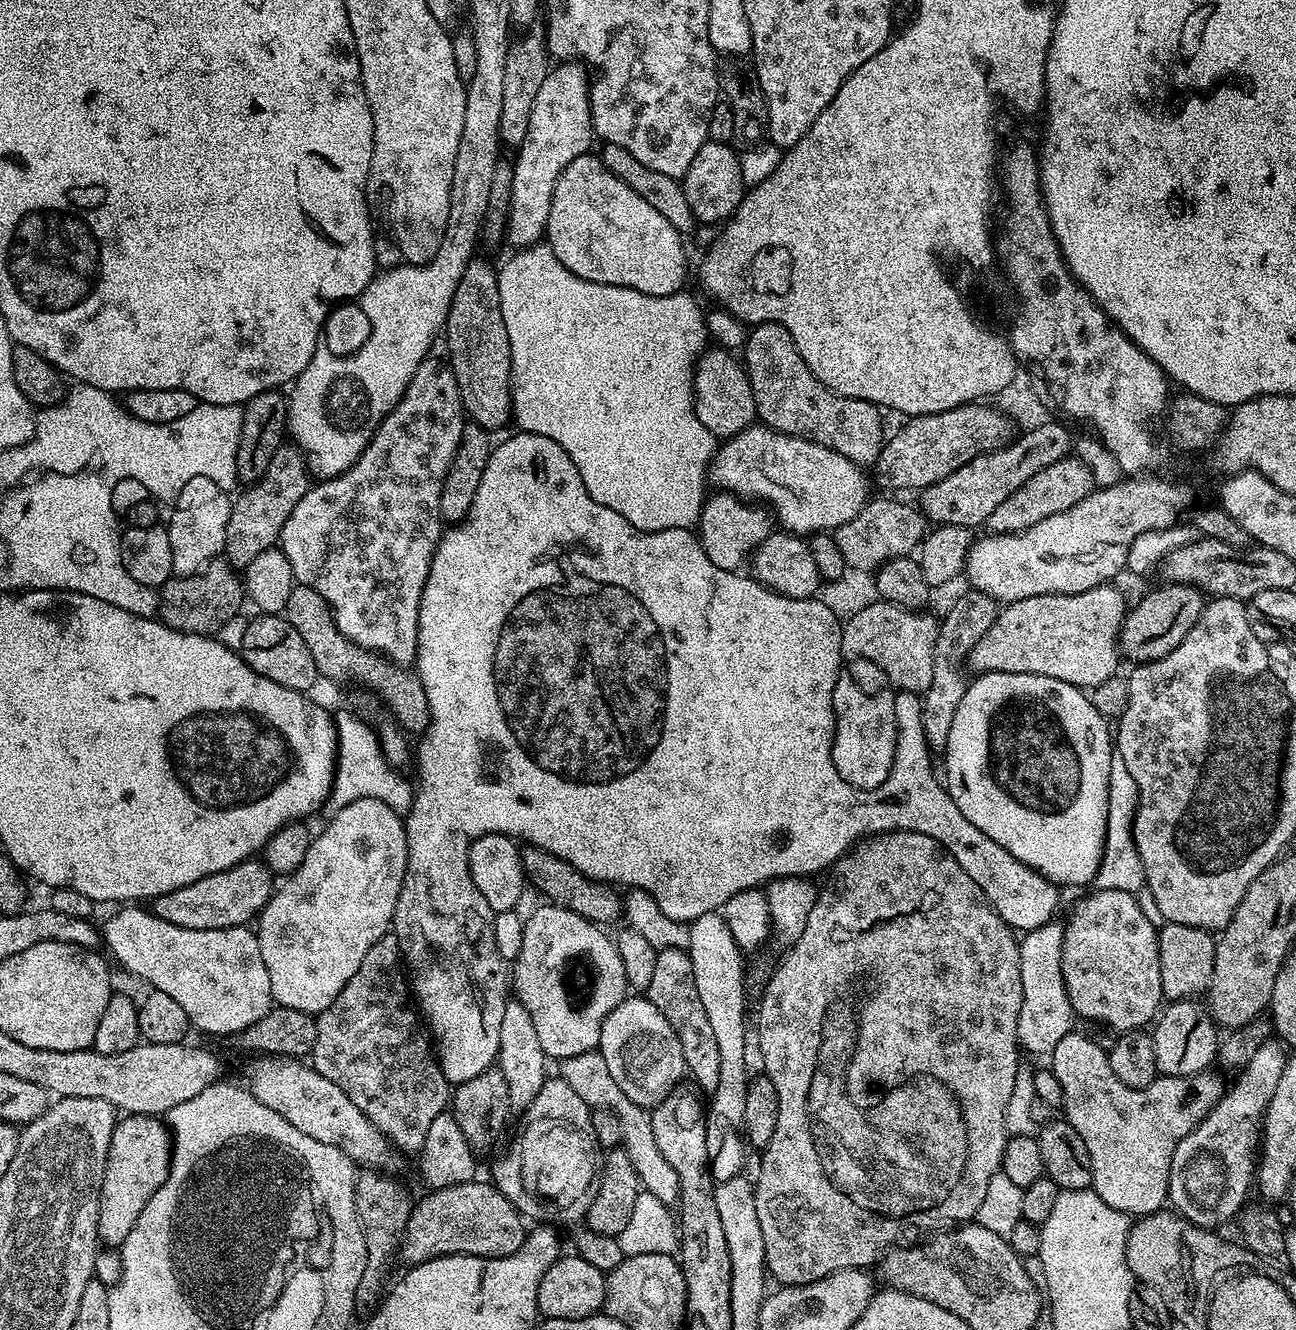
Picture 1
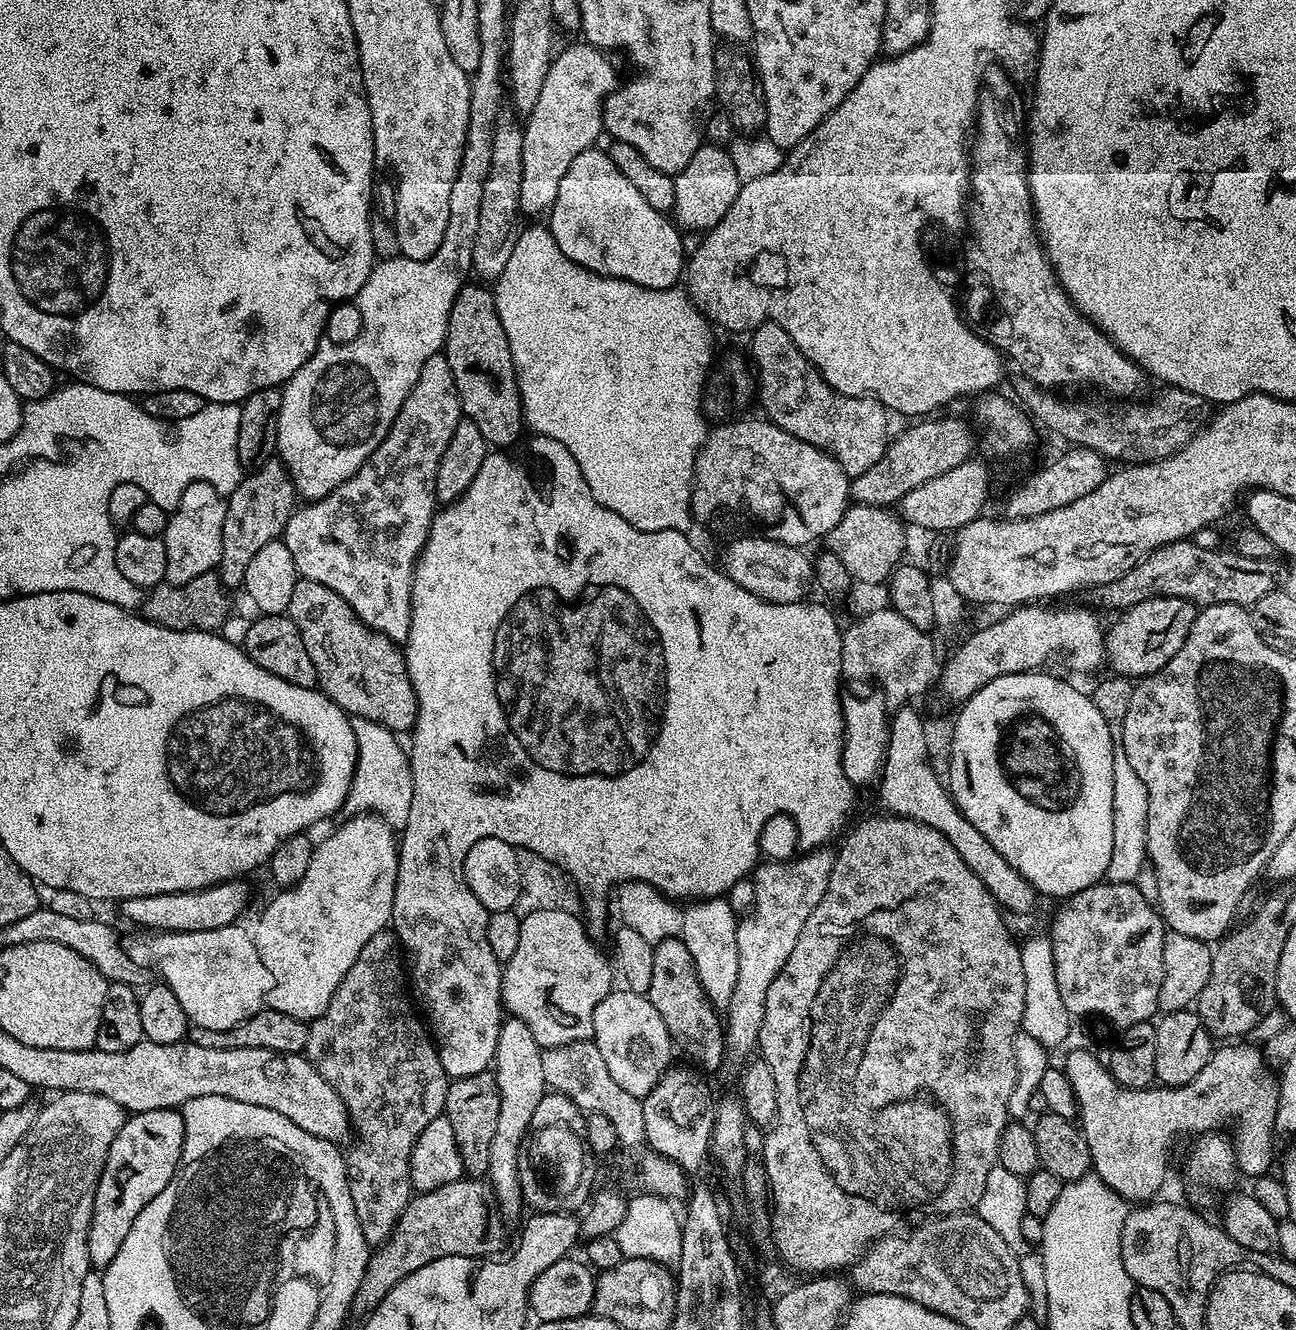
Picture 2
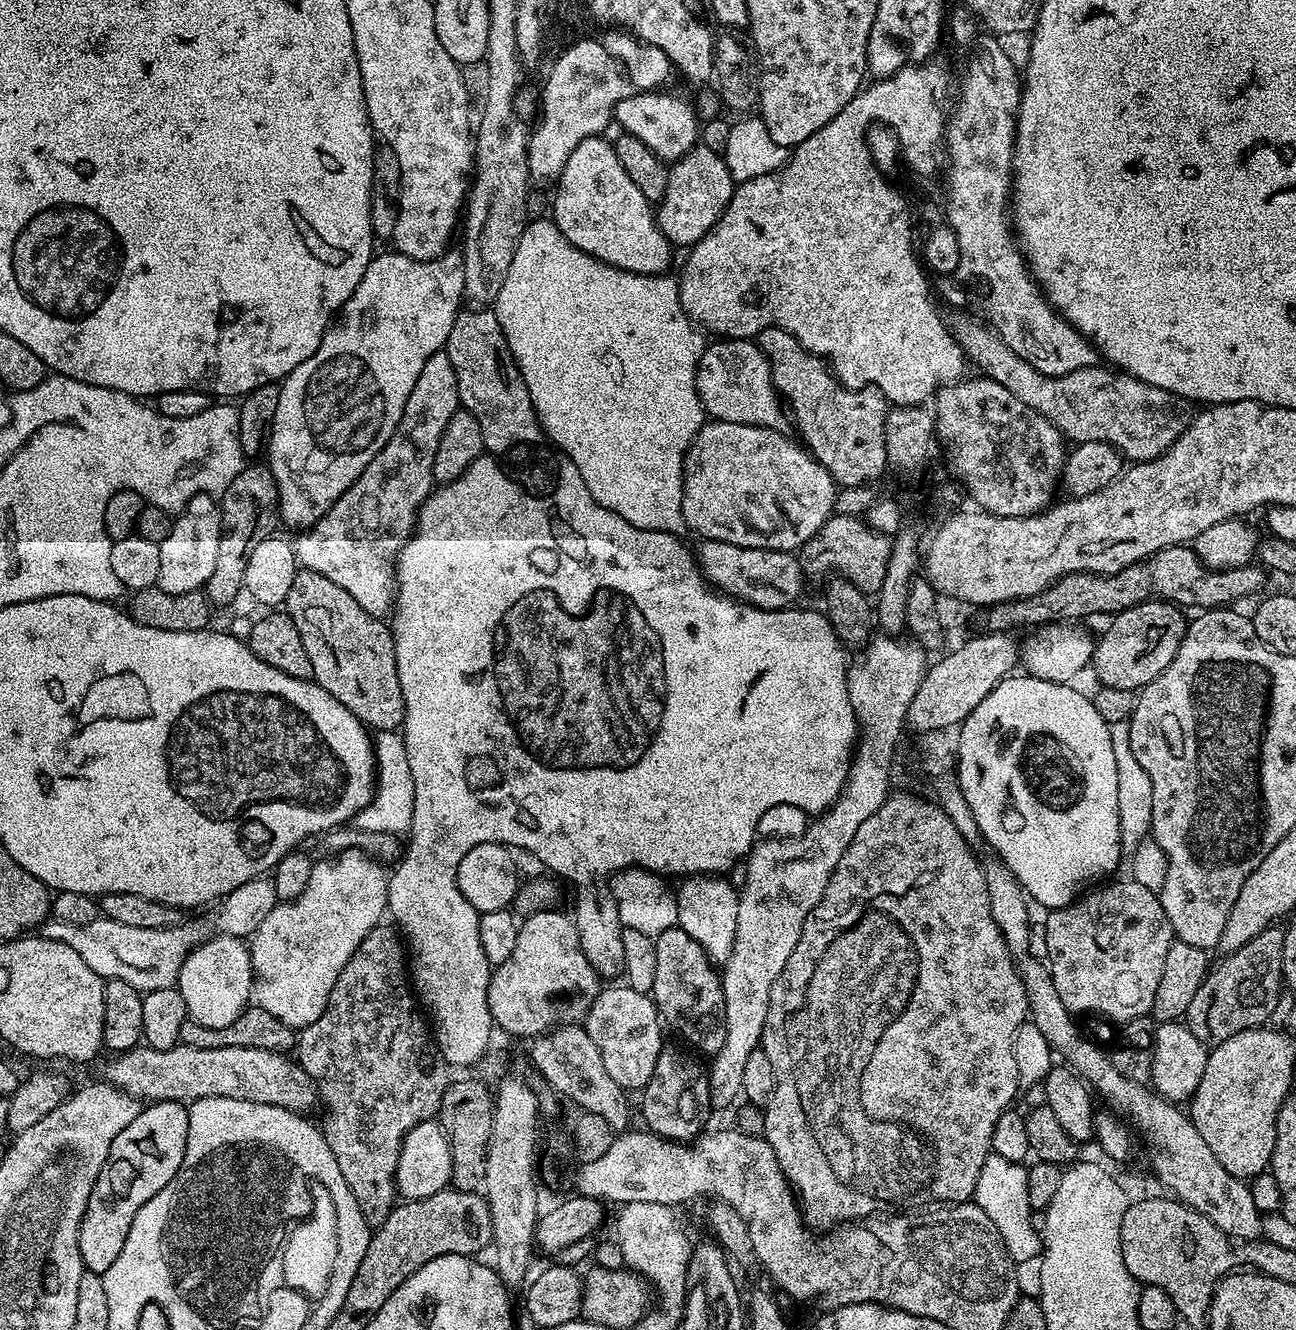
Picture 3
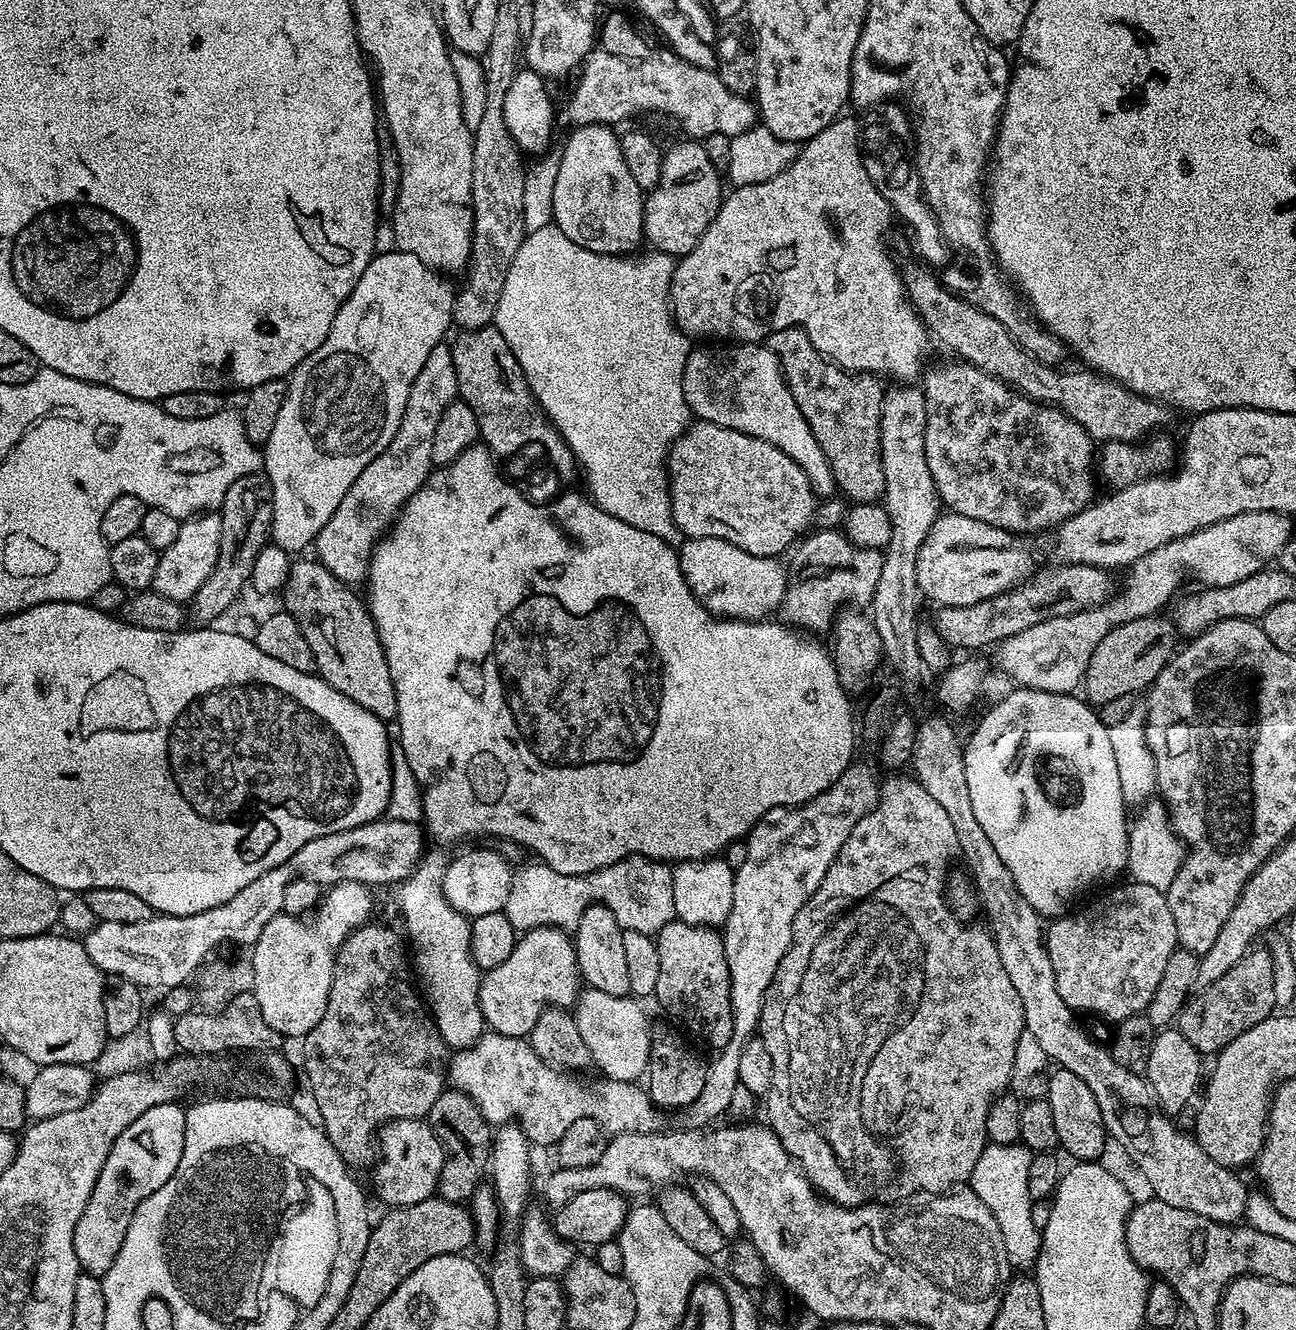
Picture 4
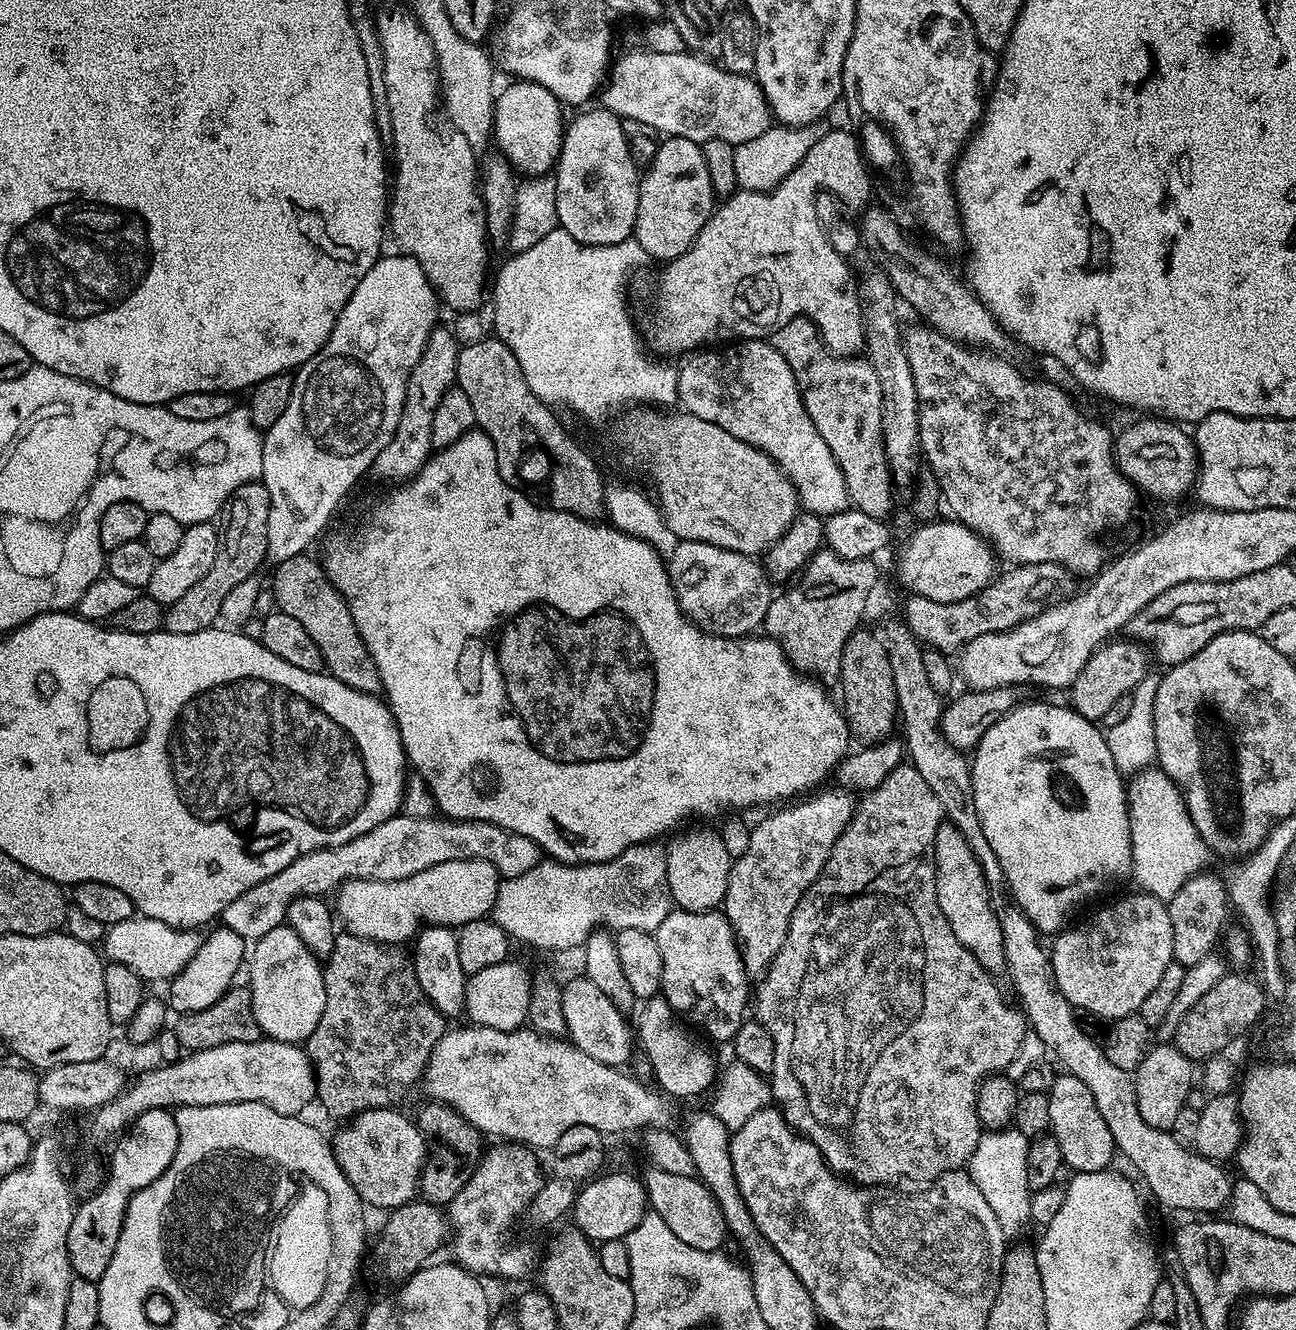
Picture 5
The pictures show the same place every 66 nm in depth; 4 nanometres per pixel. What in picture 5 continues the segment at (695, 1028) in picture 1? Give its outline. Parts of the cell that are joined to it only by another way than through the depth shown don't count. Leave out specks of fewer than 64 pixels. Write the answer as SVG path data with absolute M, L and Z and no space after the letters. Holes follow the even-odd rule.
M673 907L666 918L662 918L662 926L656 928L654 935L658 942L658 954L662 954L660 992L665 1002L677 1014L682 1014L689 1025L697 1024L710 1039L732 1042L738 1034L740 1024L746 1019L744 1007L747 1004L749 1007L750 992L749 989L748 992L744 989L746 973L740 962L732 924L725 918L723 911L688 912L686 909Z

